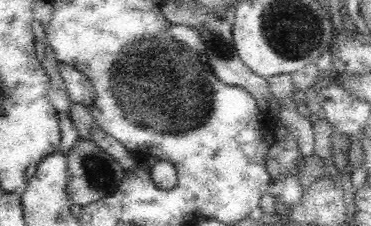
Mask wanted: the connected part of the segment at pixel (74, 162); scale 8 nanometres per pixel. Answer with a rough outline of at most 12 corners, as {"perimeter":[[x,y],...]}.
{"perimeter":[[93,140],[67,156],[67,193],[87,206],[112,195],[125,170]]}

